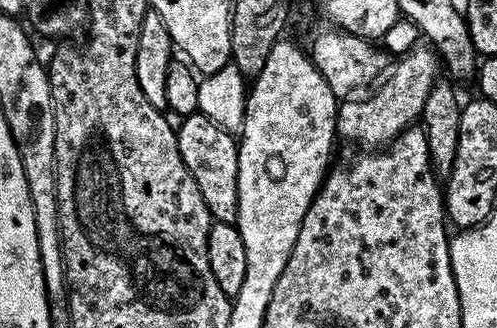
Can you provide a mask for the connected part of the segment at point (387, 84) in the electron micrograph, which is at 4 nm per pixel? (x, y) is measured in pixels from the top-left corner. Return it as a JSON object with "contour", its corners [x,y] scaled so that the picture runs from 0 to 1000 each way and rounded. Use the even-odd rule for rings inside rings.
{"contour":[[[835,140],[815,159],[813,168],[799,168],[783,192],[779,220],[769,241],[746,271],[742,293],[732,293],[726,305],[700,299],[690,308],[676,332],[676,409],[686,430],[702,427],[708,439],[726,439],[732,457],[765,457],[789,436],[805,405],[831,387],[851,357],[853,326],[857,323],[857,287],[877,259],[881,223],[887,216],[889,195],[881,180],[879,162],[861,140]]]}

